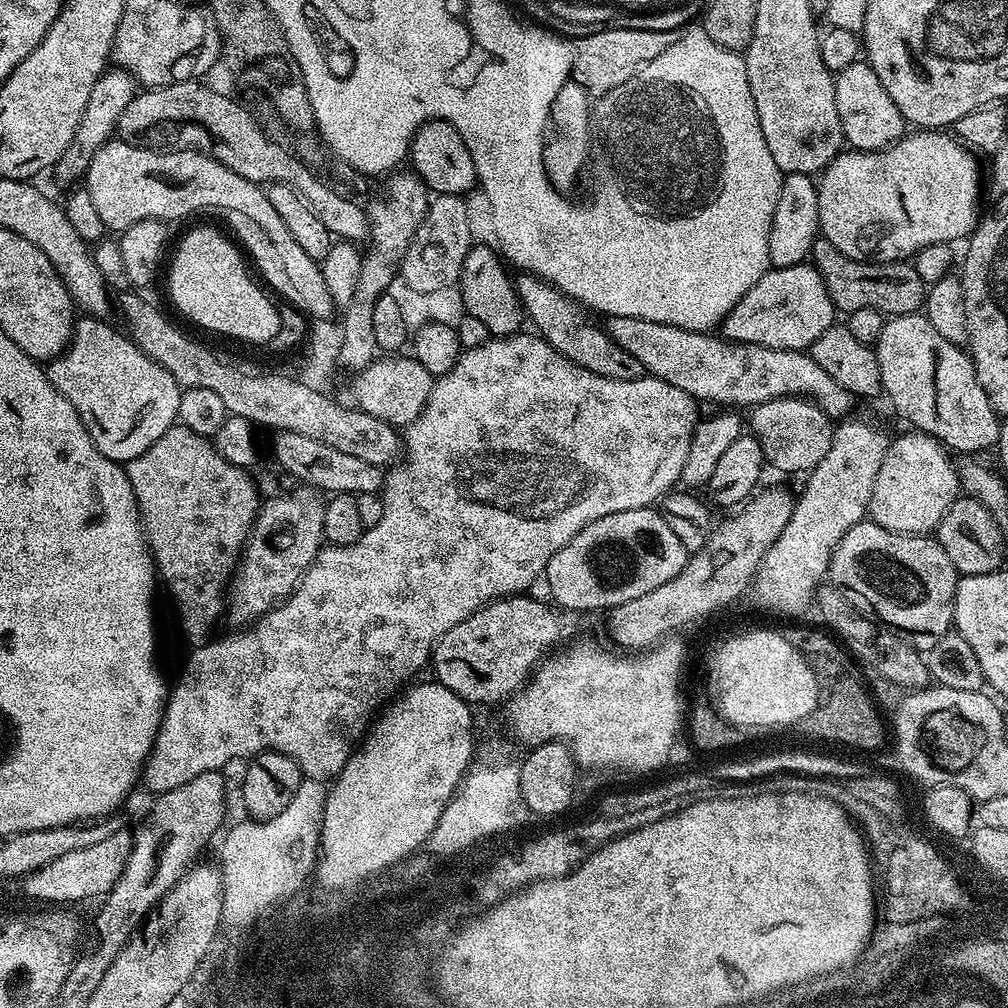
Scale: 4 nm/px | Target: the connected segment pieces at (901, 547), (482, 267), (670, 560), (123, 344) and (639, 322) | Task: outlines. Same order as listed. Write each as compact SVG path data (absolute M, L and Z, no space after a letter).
M870 518L859 520L838 542L832 555L830 580L844 593L845 598L864 616L877 624L892 629L904 637L921 653L931 648L953 627L952 600L956 597L958 573L946 558L946 550L931 535L907 536L904 532L891 532L875 524Z
M473 243L466 254L466 262L462 262L458 285L465 313L481 320L493 338L517 335L523 329L520 327L526 324L526 313L516 292L513 273L508 273L509 265L500 261L501 253L497 252L488 244Z
M655 507L622 510L618 514L606 514L606 518L598 518L598 522L590 522L590 526L586 526L571 542L562 546L562 550L550 558L546 581L552 591L551 599L569 612L585 614L596 612L599 608L611 610L634 598L642 598L642 594L650 594L650 590L658 590L658 586L666 586L670 578L684 569L689 555Z
M89 315L80 319L75 321L68 347L47 365L48 377L53 386L68 399L70 406L78 410L94 446L98 446L106 458L117 462L133 460L138 458L138 454L150 450L150 446L154 446L154 442L158 442L158 438L162 438L162 434L166 434L166 430L177 423L182 389L162 365L150 359L134 343L131 336L121 329L120 333L118 329L111 328L107 319Z
M609 316L603 321L604 331L622 346L638 362L642 362L645 373L649 376L657 376L662 382L670 382L670 386L678 386L678 390L686 390L693 400L703 402L709 400L716 406L740 406L736 404L748 404L755 406L765 404L771 400L777 400L783 396L799 396L811 398L830 418L844 418L854 404L854 397L846 386L838 386L818 362L804 350L778 350L761 344L734 344L731 340L721 338L708 332L691 332L678 326L666 326L662 322L646 322L646 318L630 318L629 316Z

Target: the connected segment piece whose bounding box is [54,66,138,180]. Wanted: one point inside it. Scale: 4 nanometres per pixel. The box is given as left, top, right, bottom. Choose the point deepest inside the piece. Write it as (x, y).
(115, 89)

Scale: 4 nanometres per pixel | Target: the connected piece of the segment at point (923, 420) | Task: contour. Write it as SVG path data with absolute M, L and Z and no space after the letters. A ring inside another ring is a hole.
M927 316L885 319L874 347L878 370L882 370L883 395L888 395L897 414L909 420L913 429L932 436L953 453L995 449L1002 420L978 382L971 355L961 345L946 342Z

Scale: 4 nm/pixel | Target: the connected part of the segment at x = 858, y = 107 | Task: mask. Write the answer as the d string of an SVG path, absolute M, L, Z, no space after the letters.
M855 62L835 73L836 105L842 122L844 138L849 149L858 152L877 152L896 143L906 132L906 121L894 106L894 98L886 94L886 86L878 82L878 74L866 62Z

